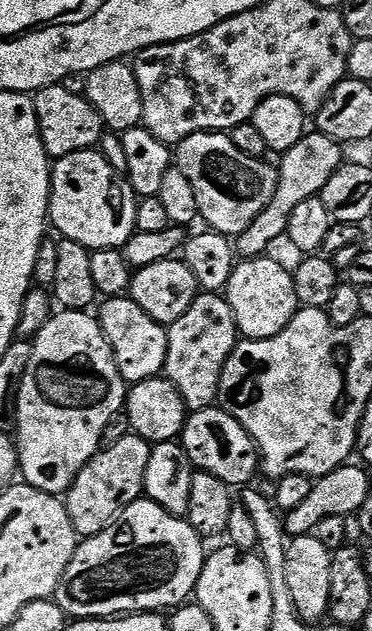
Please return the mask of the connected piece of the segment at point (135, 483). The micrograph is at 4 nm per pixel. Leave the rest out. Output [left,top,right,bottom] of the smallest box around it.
[65,432,151,539]

